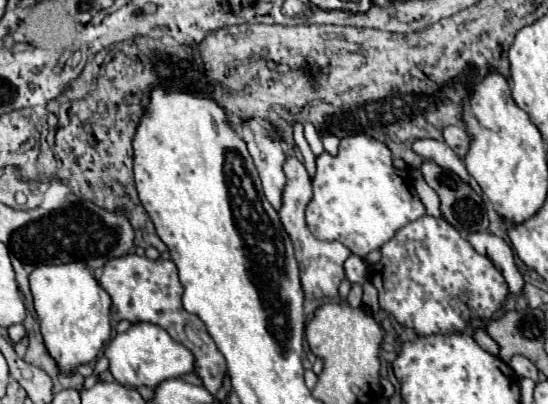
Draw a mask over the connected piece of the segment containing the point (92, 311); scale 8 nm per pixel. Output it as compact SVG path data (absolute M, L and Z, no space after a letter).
M82 262L38 266L30 274L30 288L46 350L60 372L70 376L78 366L92 362L110 340L110 296Z

